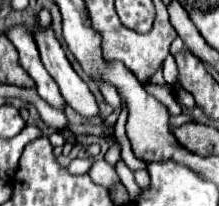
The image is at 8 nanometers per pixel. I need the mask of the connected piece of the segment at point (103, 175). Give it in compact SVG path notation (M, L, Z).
M101 140L100 147L103 147L103 154L100 153L98 155L98 162L92 166L92 170L88 172L88 176L90 176L96 184L102 184L102 186L110 188L112 184L118 184L118 182L120 182L120 176L118 176L116 168L104 160L104 155L110 148L108 143L105 140Z

